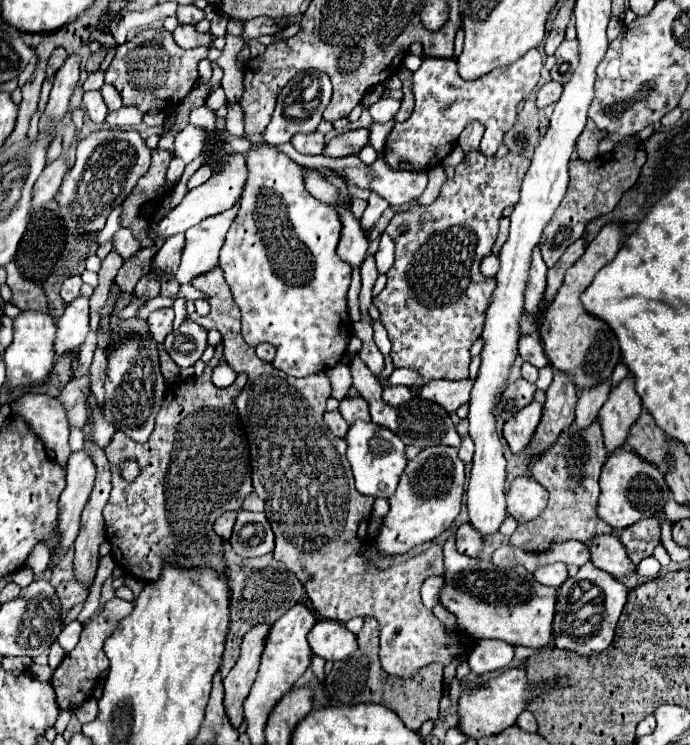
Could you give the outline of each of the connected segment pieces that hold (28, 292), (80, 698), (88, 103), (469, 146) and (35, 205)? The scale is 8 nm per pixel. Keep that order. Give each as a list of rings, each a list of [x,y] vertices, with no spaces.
[[[10,262],[6,266],[6,272],[8,272],[8,286],[10,290],[14,292],[14,306],[18,306],[20,310],[40,310],[40,312],[48,312],[50,314],[50,308],[48,308],[48,300],[46,300],[46,294],[44,294],[44,288],[26,280],[22,276],[22,272],[18,270],[16,262]]]
[[[114,596],[104,606],[104,610],[84,626],[84,630],[80,634],[80,642],[76,644],[76,648],[70,654],[66,654],[60,668],[56,668],[54,674],[52,674],[52,686],[54,686],[54,692],[56,692],[56,706],[60,710],[76,710],[76,706],[80,706],[86,698],[92,696],[92,690],[96,686],[96,680],[98,680],[100,672],[106,670],[106,666],[108,666],[108,658],[102,650],[104,640],[112,634],[112,630],[116,630],[118,622],[122,618],[132,614],[132,606],[134,606],[134,602],[128,602],[128,600],[122,600],[122,598]]]
[[[98,90],[84,92],[84,108],[86,108],[86,114],[90,116],[92,122],[104,122],[106,114],[108,114],[108,108],[106,108]]]
[[[472,122],[466,126],[466,130],[460,134],[458,138],[458,144],[462,146],[462,150],[468,154],[470,150],[478,150],[480,146],[480,140],[482,140],[482,134],[484,134],[484,126],[480,126],[478,122]]]
[[[60,158],[44,168],[32,190],[32,210],[42,210],[56,196],[56,190],[60,188],[66,170],[68,168]]]

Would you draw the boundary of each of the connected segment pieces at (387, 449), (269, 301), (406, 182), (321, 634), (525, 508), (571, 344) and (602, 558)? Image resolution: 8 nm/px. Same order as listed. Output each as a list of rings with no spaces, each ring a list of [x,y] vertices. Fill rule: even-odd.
[[[354,422],[346,436],[348,442],[348,460],[352,466],[352,474],[356,480],[356,488],[360,494],[374,496],[374,498],[390,498],[400,482],[400,476],[406,468],[406,444],[392,434],[384,426],[376,426],[374,422]]]
[[[272,146],[252,148],[246,156],[248,180],[234,224],[220,250],[220,268],[242,312],[242,336],[246,344],[268,342],[276,346],[274,366],[288,376],[304,378],[334,368],[348,352],[352,320],[348,316],[348,286],[352,268],[336,254],[342,220],[338,206],[324,204],[304,186],[308,166],[300,166]]]
[[[384,158],[376,160],[372,166],[366,168],[344,168],[342,174],[348,184],[374,190],[390,206],[404,206],[418,200],[428,184],[426,172],[412,174],[402,170],[388,170]]]
[[[324,618],[310,630],[308,642],[312,652],[324,660],[342,660],[358,648],[356,634],[352,634],[344,624]]]
[[[518,476],[508,494],[508,512],[518,520],[518,522],[528,522],[540,516],[544,506],[548,504],[548,490],[540,486],[532,476]]]
[[[610,222],[600,230],[600,234],[588,244],[582,258],[574,266],[570,266],[570,270],[566,272],[564,284],[560,286],[554,302],[546,308],[542,322],[540,322],[540,326],[542,326],[540,336],[544,340],[544,352],[546,352],[548,360],[552,362],[554,368],[572,374],[572,380],[578,388],[586,388],[586,386],[590,388],[590,386],[598,384],[600,380],[610,378],[614,366],[620,362],[622,352],[620,352],[616,334],[604,320],[600,320],[584,310],[580,294],[590,286],[594,276],[608,262],[614,260],[614,256],[618,254],[620,246],[622,246],[624,236],[626,234],[624,234],[620,222]]]
[[[600,536],[586,542],[592,552],[592,564],[600,570],[606,570],[608,574],[630,576],[636,574],[636,564],[630,560],[628,550],[620,542],[618,536]]]

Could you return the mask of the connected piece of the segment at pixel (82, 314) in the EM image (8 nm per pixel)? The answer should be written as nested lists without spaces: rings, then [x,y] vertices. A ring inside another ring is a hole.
[[[78,296],[70,302],[64,314],[58,318],[56,332],[56,354],[64,354],[68,350],[76,350],[90,332],[90,300],[86,296]]]

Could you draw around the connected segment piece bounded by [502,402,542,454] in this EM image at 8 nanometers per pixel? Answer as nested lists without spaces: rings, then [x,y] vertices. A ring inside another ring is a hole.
[[[532,402],[504,424],[502,434],[508,440],[508,446],[514,454],[520,454],[530,444],[540,420],[542,420],[542,406],[538,402]]]

